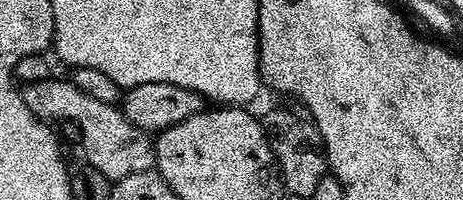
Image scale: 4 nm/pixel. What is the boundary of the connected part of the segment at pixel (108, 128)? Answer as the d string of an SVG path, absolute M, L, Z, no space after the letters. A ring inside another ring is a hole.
M51 77L44 81L27 83L21 88L22 100L37 119L55 121L67 119L65 122L76 125L81 138L80 146L86 154L85 162L91 167L100 169L104 177L117 181L132 173L151 170L155 166L154 145L151 136L141 131L128 116L113 103L98 101L84 93L69 78Z

